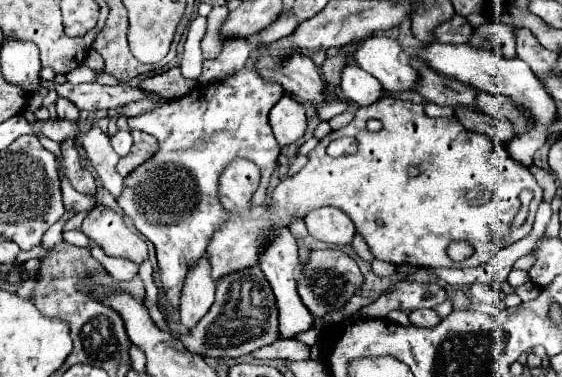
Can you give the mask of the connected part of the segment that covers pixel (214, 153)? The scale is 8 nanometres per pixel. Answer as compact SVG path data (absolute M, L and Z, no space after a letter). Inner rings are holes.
M252 50L244 68L224 82L196 84L186 96L128 118L130 130L146 132L158 140L158 152L124 178L118 204L132 218L136 230L156 248L168 308L180 306L182 286L190 268L206 252L216 228L228 220L216 188L224 166L232 158L252 160L262 170L262 182L252 202L266 204L266 188L280 154L268 124L268 112L284 96L284 88L258 74L256 58L260 58L260 50Z

